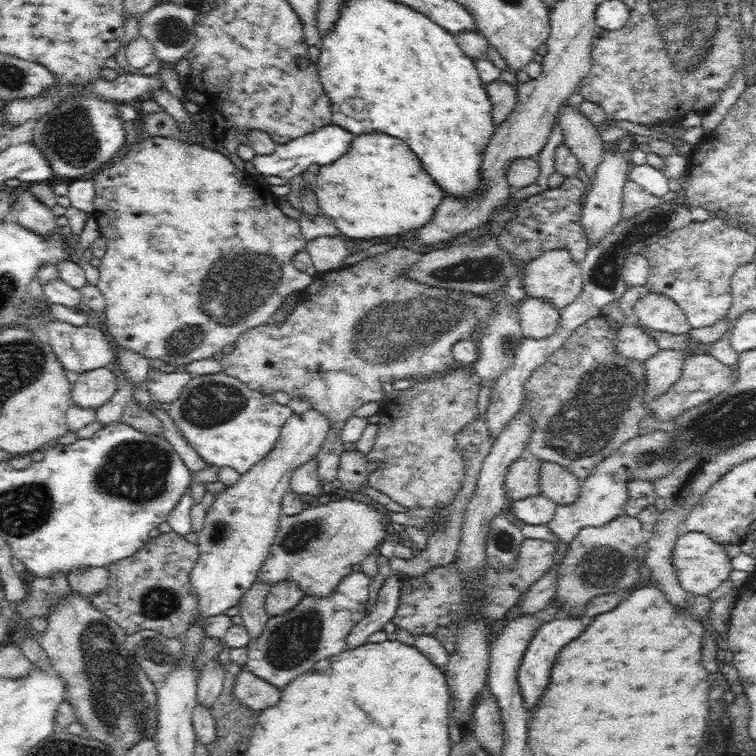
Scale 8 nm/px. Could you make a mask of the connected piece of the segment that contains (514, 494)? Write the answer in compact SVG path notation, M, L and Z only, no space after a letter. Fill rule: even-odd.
M520 458L510 465L506 478L504 478L506 496L515 501L540 494L540 481L538 481L540 465L539 459L524 460L524 458Z

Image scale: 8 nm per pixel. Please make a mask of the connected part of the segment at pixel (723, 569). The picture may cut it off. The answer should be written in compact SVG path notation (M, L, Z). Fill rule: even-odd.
M688 532L688 534L678 536L672 549L673 567L676 569L679 583L692 597L708 595L724 580L728 580L733 570L730 561L724 545L713 541L702 532Z

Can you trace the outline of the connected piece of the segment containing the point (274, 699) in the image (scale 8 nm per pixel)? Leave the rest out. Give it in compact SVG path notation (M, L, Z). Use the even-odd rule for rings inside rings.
M241 670L234 684L234 697L254 710L261 710L278 704L281 690L268 681L246 670Z

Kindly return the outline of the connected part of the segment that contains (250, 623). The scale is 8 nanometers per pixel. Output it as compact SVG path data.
M256 581L239 602L239 615L243 618L242 627L247 629L250 640L256 640L271 617L264 607L270 589L271 586L264 581Z

